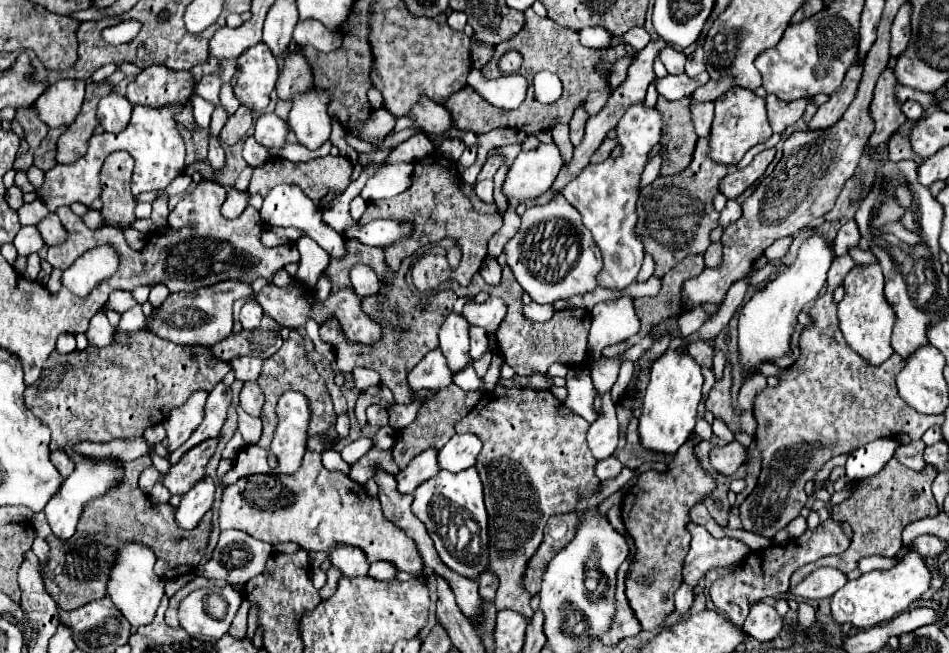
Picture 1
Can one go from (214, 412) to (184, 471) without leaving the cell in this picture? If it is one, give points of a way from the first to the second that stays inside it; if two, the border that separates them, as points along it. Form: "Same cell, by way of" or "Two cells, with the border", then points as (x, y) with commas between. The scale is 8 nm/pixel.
Two cells, with the border (172, 465), (177, 465), (183, 454), (197, 446), (197, 444), (202, 444), (205, 440), (218, 439)

